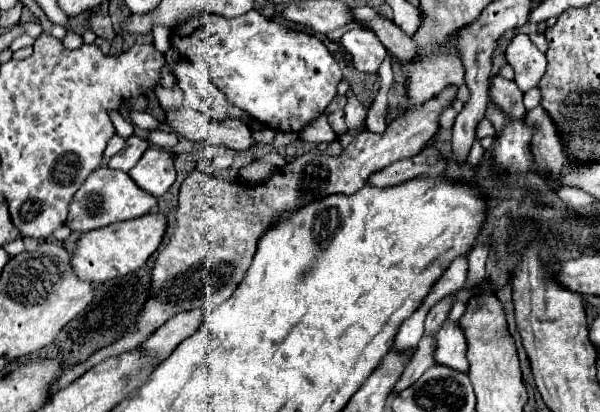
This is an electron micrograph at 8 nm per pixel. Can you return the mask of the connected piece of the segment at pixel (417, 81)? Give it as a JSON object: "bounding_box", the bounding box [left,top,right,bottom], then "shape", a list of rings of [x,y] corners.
{"bounding_box":[402,56,469,104],"shape":[[[454,56],[418,60],[414,64],[402,64],[408,74],[408,96],[414,104],[422,104],[434,98],[450,84],[458,86],[458,100],[468,104],[469,91],[464,80],[464,70]]]}

